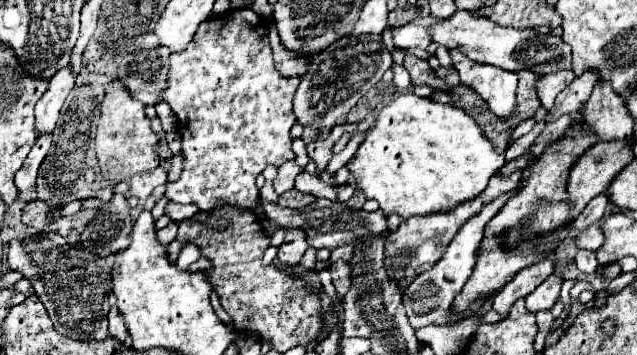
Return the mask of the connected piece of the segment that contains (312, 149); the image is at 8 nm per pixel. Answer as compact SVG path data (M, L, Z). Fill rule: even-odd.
M347 123L345 125L336 125L332 128L332 132L330 132L330 136L328 138L324 138L324 142L320 142L320 140L316 140L316 142L312 142L312 144L308 144L306 148L308 148L308 156L316 162L316 174L322 174L324 170L326 170L326 166L328 166L328 162L332 160L332 156L334 156L334 152L332 152L332 148L334 148L334 144L340 140L340 136L342 136L342 132L354 132L356 131L356 124Z

